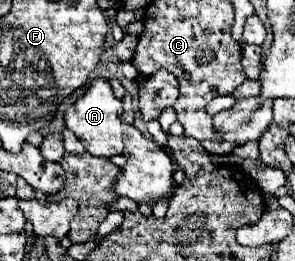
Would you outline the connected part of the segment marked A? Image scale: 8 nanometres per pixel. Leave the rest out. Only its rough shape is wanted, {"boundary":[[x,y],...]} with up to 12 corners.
{"boundary":[[107,79],[65,113],[65,125],[95,157],[123,151],[123,103]]}

